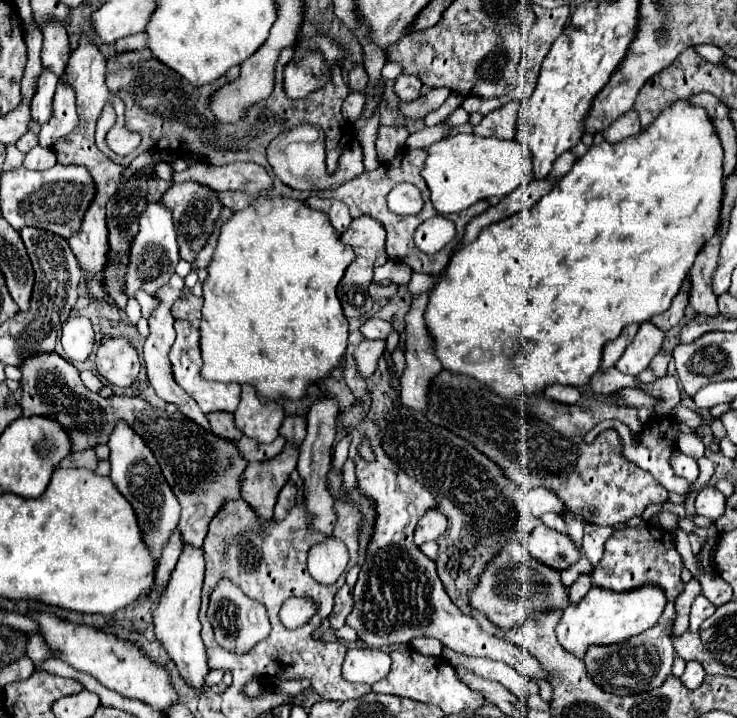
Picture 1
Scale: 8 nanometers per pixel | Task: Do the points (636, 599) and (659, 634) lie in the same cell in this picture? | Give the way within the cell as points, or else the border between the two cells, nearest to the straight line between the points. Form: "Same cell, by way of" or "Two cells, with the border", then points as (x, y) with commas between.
Two cells, with the border (582, 659), (591, 646), (618, 644), (646, 632), (649, 628), (653, 628), (662, 616), (668, 602)

